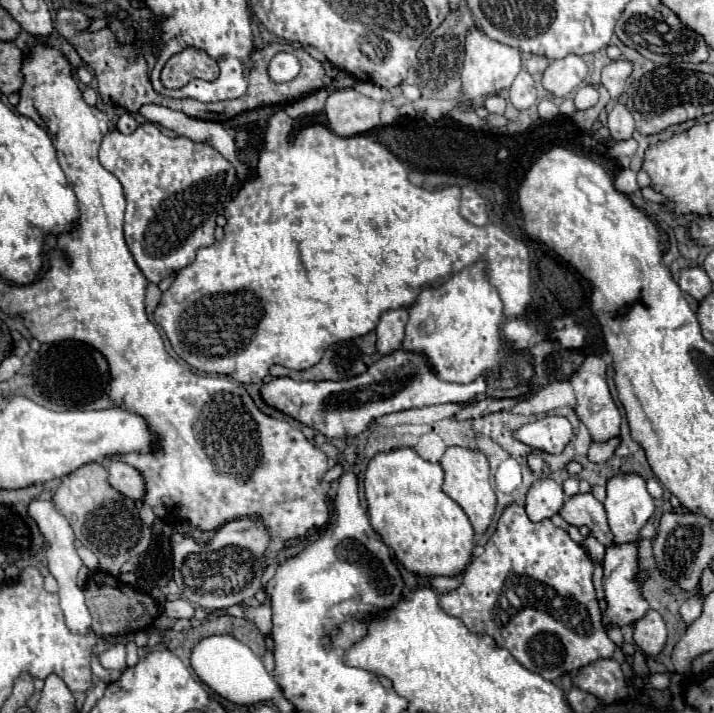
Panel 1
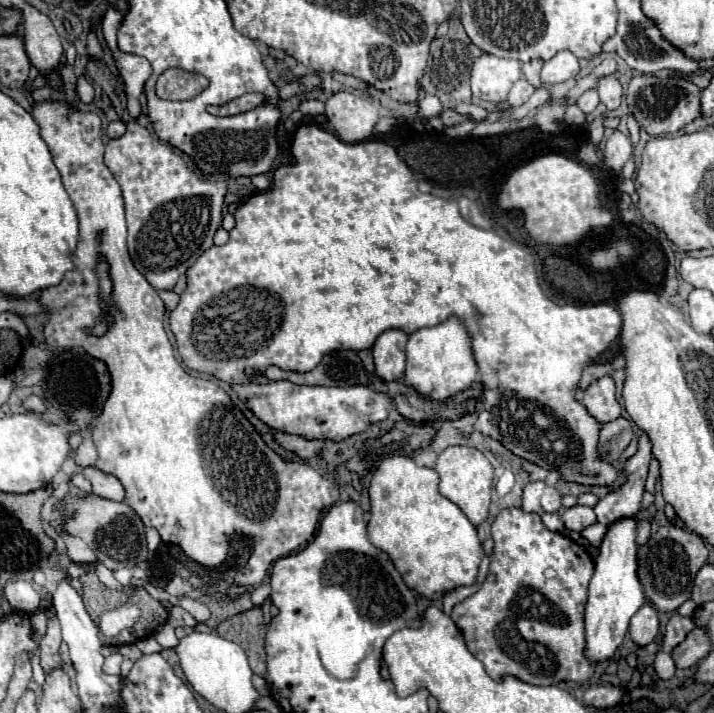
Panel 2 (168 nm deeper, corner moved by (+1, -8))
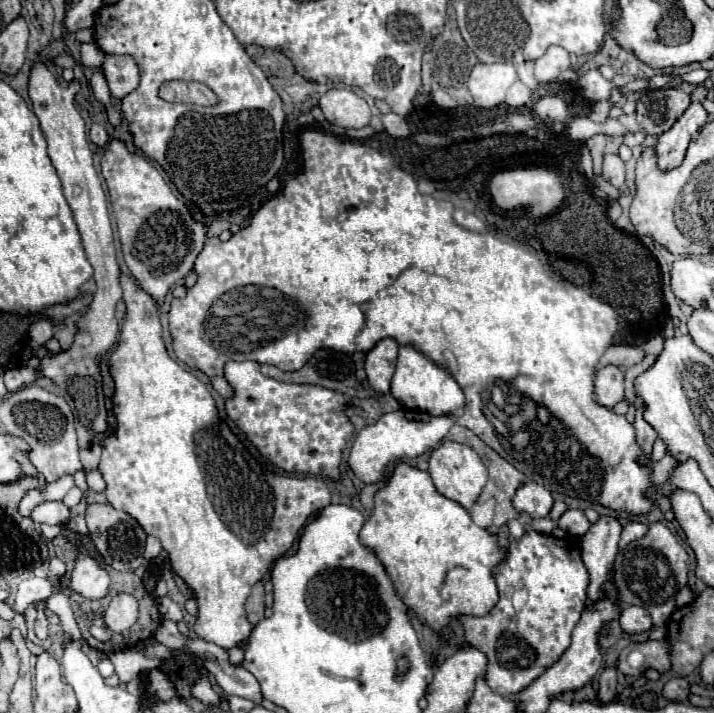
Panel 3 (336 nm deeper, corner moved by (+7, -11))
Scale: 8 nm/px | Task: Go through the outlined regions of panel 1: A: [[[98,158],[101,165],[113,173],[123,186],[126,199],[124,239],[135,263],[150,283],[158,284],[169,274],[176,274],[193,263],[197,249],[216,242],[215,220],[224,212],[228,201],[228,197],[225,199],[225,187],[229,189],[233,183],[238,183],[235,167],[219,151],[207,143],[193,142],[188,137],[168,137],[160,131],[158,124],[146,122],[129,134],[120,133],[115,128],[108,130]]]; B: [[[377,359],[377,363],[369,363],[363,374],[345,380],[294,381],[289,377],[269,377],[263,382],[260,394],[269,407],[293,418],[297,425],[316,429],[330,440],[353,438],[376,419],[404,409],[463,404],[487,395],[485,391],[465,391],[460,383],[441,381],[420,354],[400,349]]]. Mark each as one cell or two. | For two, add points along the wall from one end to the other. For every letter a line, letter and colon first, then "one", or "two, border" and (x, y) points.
A: one
B: one

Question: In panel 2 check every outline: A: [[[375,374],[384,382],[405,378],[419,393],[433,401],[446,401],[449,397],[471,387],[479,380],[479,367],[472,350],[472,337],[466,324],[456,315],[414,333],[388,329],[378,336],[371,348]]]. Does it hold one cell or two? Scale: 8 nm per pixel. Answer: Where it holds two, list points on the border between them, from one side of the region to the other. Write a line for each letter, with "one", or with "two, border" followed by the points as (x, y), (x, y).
A: two, border (409, 334), (404, 350), (403, 377)

